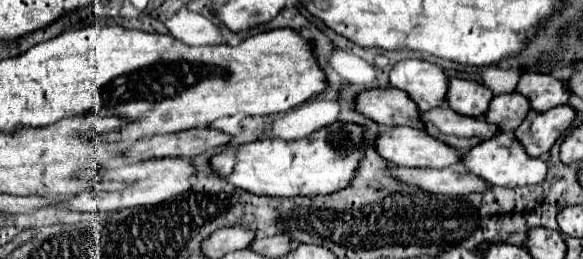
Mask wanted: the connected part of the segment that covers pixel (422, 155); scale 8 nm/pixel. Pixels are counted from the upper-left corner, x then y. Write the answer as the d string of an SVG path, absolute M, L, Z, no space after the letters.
M383 128L373 144L375 152L395 166L405 168L445 168L461 158L455 148L427 136L419 128Z

